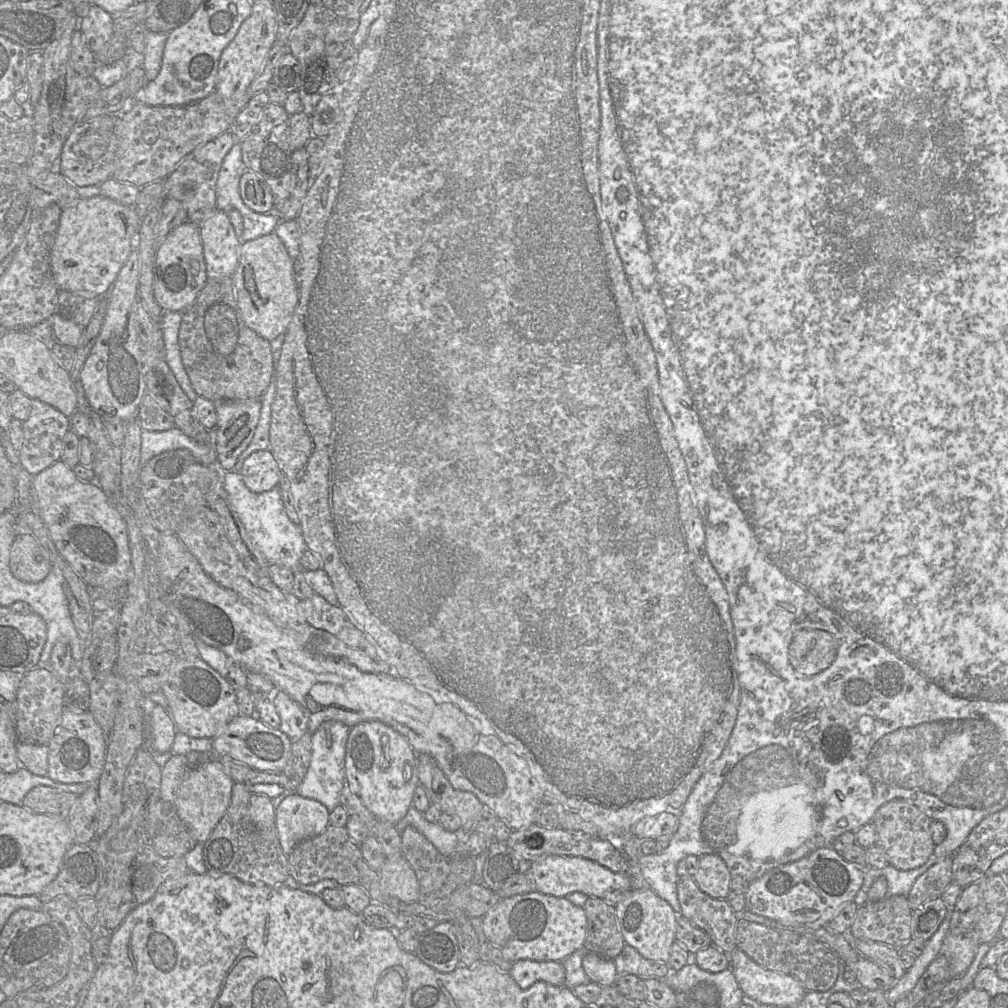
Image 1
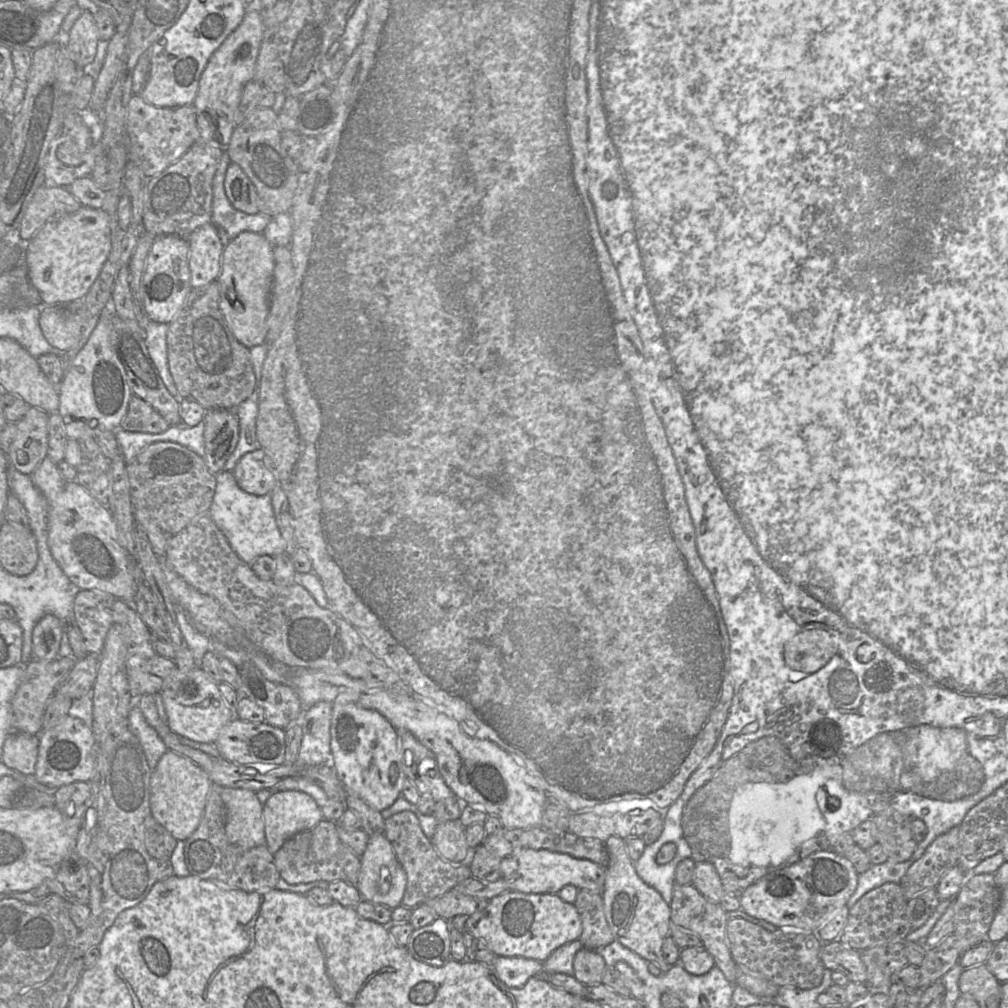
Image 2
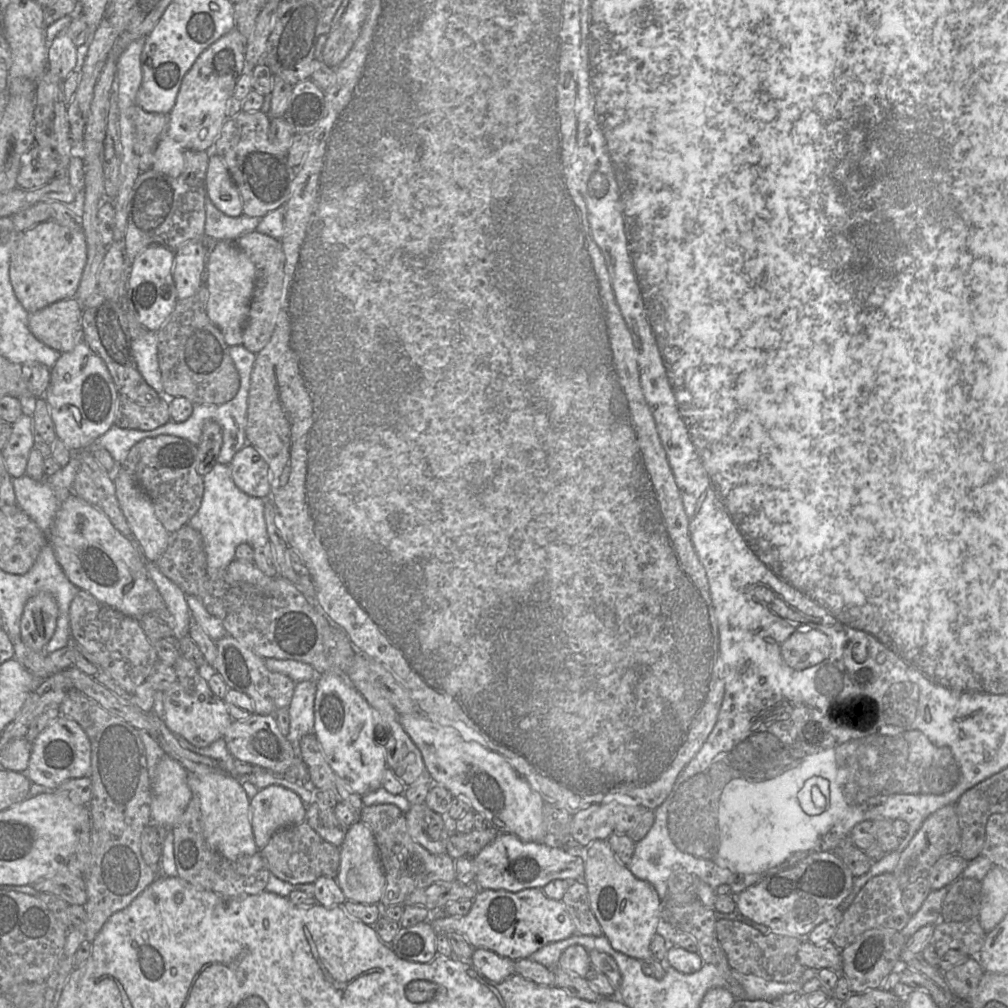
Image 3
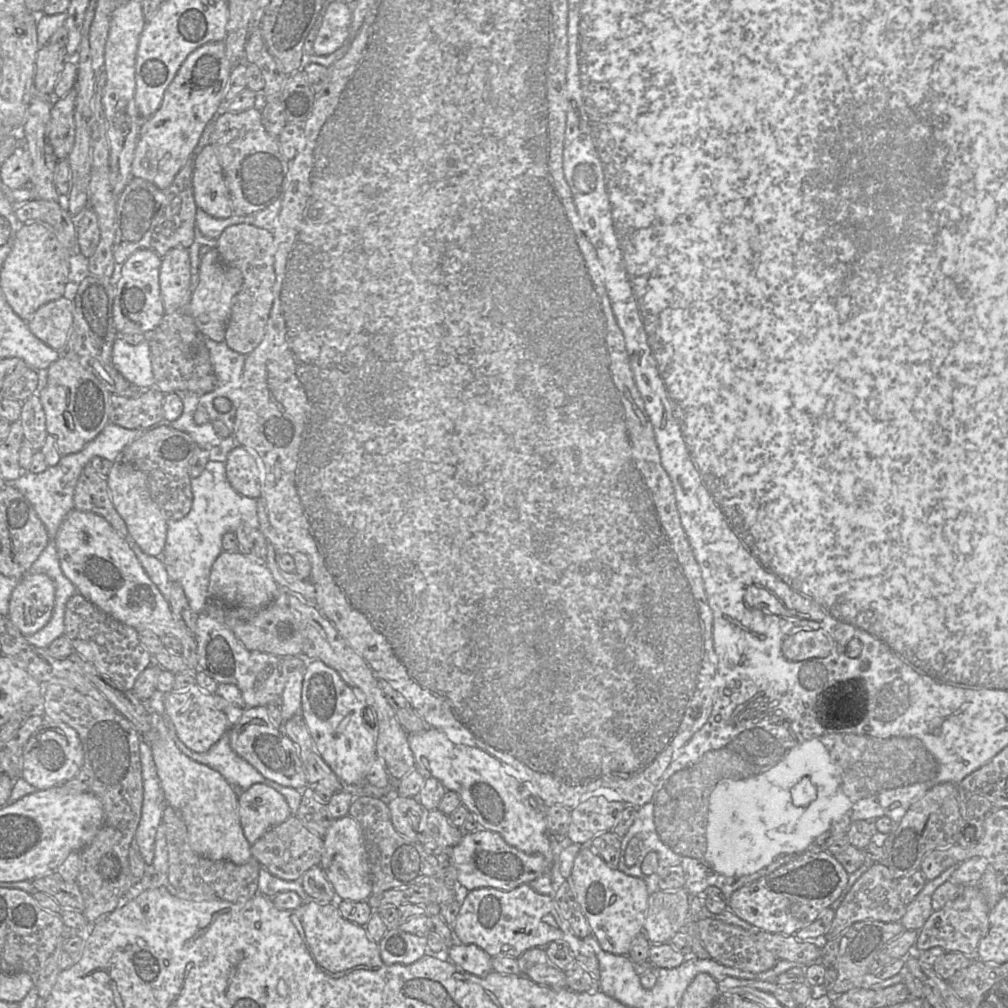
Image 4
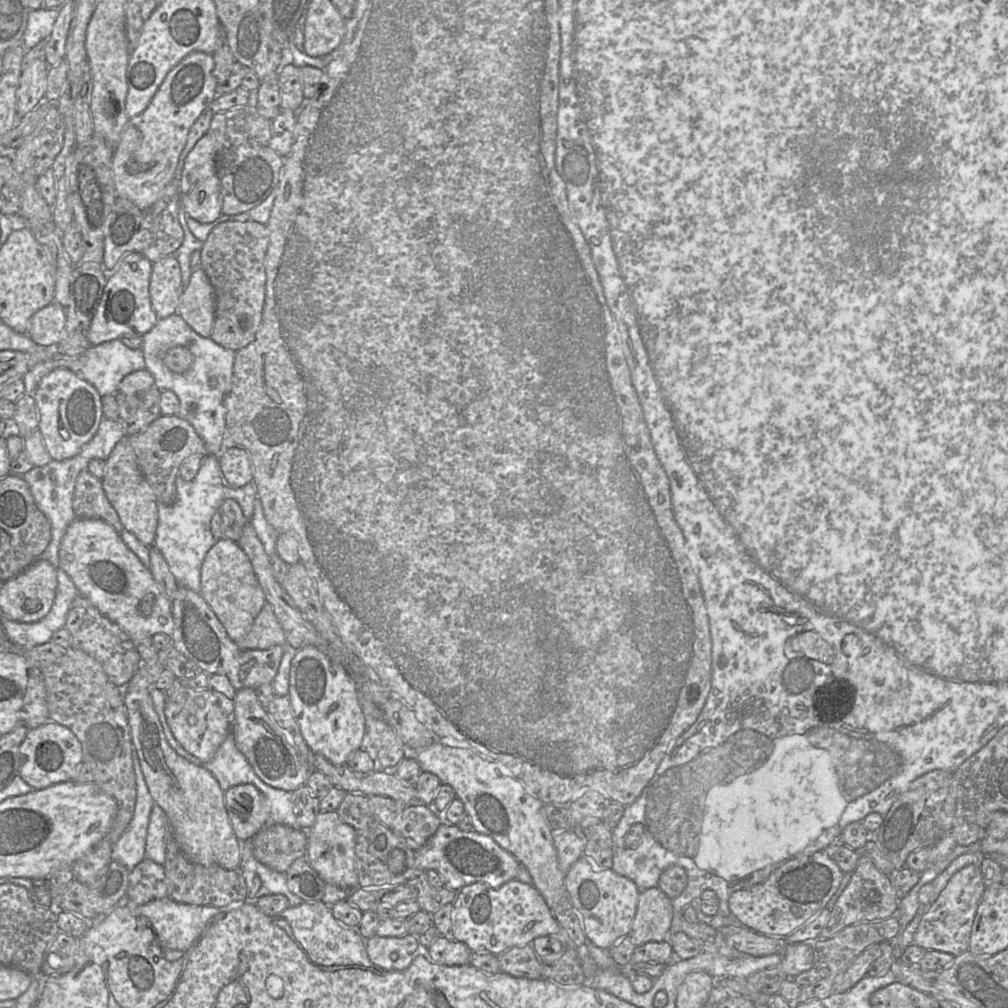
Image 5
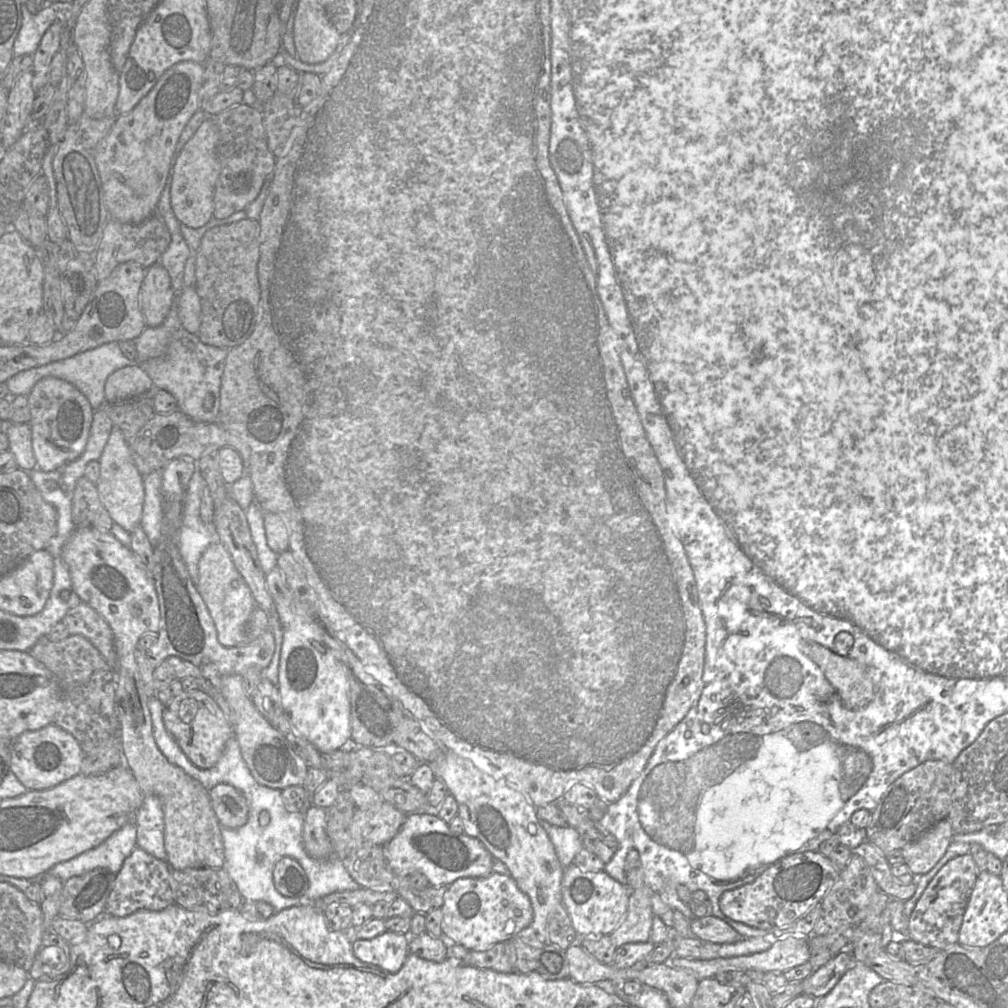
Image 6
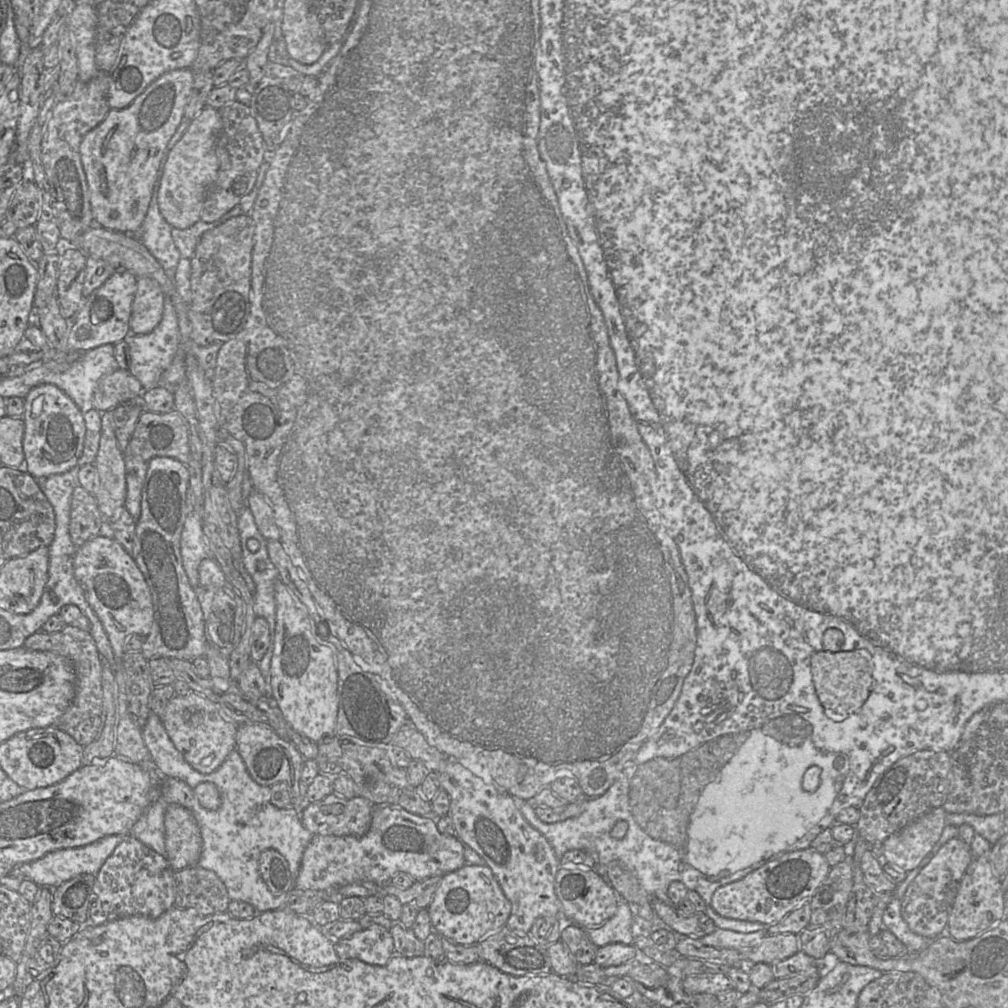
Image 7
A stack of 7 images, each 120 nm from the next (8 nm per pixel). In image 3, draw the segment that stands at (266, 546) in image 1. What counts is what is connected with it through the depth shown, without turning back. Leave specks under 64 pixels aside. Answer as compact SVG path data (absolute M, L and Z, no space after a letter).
M217 463L203 476L204 494L201 506L188 525L200 532L207 557L207 573L212 579L224 579L227 566L236 559L236 547L249 544L259 547L269 543L264 516L265 499L242 492L233 482L229 465Z

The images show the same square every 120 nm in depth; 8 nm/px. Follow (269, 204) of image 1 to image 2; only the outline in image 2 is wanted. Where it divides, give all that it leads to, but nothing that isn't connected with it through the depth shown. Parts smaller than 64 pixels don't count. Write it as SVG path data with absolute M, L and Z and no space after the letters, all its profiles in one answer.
M230 163L224 179L227 198L236 210L249 215L259 213L258 195L255 186L235 163Z

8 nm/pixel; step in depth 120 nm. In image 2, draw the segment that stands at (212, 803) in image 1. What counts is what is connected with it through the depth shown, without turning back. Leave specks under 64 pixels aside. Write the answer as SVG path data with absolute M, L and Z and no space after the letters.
M167 751L159 760L150 780L150 809L154 819L178 841L185 841L197 829L213 785L208 773L192 759Z

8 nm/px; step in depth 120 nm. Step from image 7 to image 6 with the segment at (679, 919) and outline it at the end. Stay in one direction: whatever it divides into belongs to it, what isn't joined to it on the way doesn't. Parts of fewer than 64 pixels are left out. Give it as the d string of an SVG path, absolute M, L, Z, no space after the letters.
M715 916L697 917L690 921L696 938L704 942L731 944L743 939L734 928Z

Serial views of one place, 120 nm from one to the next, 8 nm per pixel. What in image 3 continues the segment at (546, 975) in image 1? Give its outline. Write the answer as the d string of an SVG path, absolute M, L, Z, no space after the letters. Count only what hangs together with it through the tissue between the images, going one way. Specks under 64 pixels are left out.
M485 948L474 950L470 964L486 980L501 982L515 974L515 961Z

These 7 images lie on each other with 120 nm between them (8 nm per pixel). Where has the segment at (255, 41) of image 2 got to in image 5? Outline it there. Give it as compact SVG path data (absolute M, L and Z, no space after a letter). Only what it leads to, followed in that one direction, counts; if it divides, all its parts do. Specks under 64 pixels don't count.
M192 52L172 68L158 88L148 107L139 115L129 118L117 147L113 152L112 172L118 197L133 202L139 209L146 210L156 203L162 191L174 179L180 154L185 147L188 133L198 117L216 98L217 82L213 75L212 54Z

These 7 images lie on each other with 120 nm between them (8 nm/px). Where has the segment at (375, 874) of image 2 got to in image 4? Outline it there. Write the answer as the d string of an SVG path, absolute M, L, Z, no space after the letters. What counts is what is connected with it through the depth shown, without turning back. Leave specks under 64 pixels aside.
M351 816L333 820L323 837L320 865L332 884L337 900L366 901L372 895L371 873L361 826Z

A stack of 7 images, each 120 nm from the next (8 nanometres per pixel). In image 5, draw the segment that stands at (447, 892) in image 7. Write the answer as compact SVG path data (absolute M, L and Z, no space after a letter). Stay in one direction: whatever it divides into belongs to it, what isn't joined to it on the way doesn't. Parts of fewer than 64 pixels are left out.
M513 879L499 888L492 888L476 882L461 888L452 905L450 937L467 945L471 952L500 955L516 946L531 945L537 937L552 935L562 943L566 952L578 955L578 947L556 921L534 885Z

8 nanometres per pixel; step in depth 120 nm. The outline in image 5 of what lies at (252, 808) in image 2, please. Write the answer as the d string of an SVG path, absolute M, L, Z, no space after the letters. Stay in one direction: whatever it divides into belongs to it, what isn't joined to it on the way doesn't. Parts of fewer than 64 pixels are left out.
M143 665L138 668L124 694L131 740L149 792L166 813L174 839L182 853L203 866L239 869L239 839L231 826L224 791L211 772L177 754L169 745L150 697L151 685Z

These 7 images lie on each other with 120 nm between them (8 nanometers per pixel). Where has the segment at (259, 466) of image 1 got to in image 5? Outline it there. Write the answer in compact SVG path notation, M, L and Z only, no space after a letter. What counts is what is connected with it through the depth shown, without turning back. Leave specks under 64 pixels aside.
M224 448L217 459L224 481L230 487L243 487L253 481L252 464L244 448Z

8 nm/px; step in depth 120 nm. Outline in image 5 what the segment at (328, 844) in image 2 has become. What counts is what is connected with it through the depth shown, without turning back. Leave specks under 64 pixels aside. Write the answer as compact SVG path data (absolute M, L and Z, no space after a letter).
M275 824L264 827L252 839L255 858L268 868L286 873L299 858L306 858L306 830Z

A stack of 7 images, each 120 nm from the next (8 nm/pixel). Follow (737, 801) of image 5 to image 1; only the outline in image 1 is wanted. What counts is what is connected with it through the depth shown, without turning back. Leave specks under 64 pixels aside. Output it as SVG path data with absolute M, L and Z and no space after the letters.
M802 782L789 787L752 794L743 804L737 838L729 853L754 860L776 859L796 849L813 835L816 808L809 803L813 796L811 784Z

